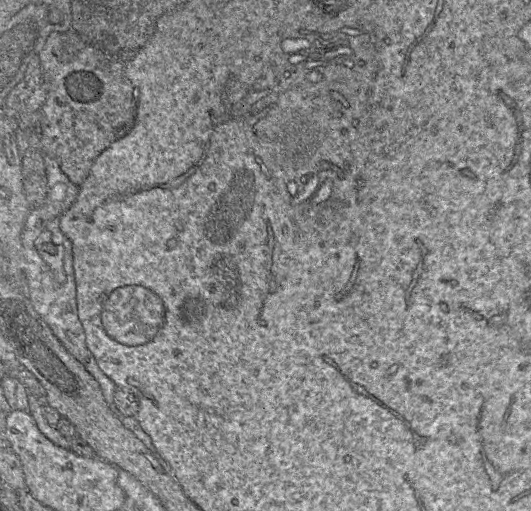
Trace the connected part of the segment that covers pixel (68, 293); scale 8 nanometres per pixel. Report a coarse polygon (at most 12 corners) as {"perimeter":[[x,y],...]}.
{"perimeter":[[44,155],[47,194],[21,235],[28,298],[105,401],[149,450],[136,416],[87,347],[72,243],[60,219],[79,187]]}

